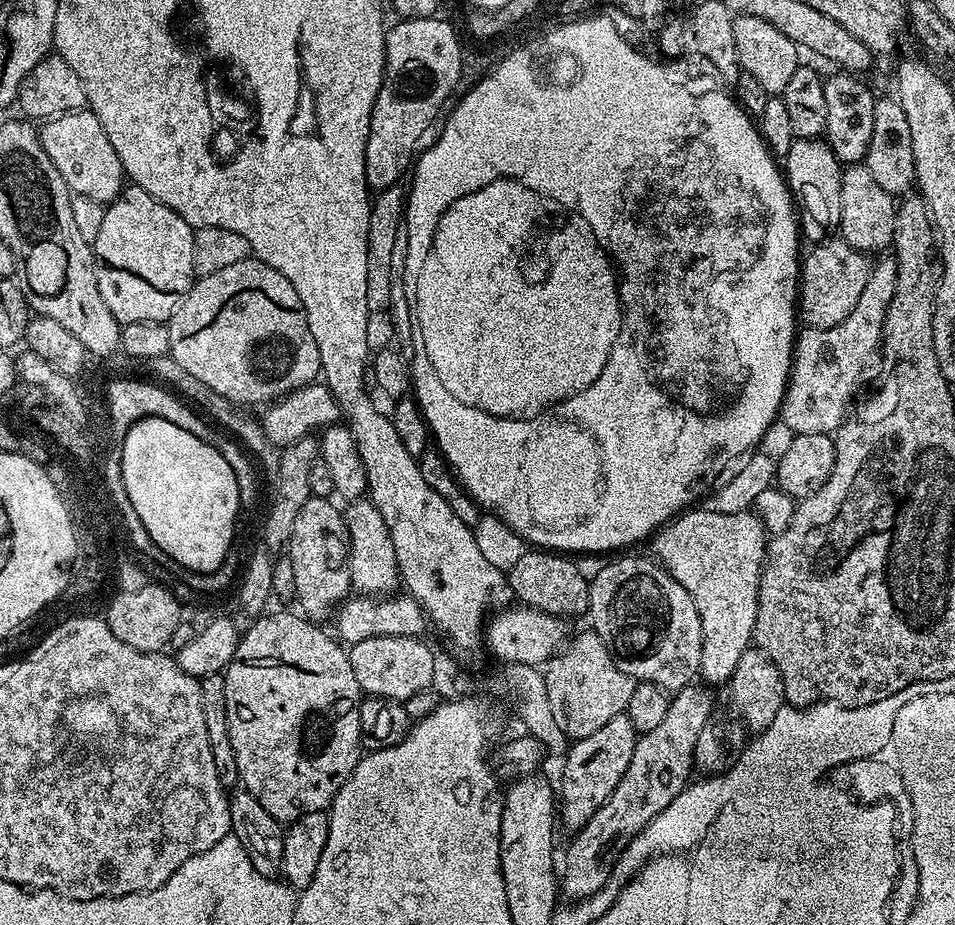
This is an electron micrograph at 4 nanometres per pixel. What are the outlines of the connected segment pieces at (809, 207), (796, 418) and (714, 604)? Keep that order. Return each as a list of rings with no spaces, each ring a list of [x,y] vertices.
[[[796,138],[786,157],[786,183],[793,197],[798,198],[798,228],[805,241],[819,242],[840,222],[840,177],[842,165],[832,148],[823,139]]]
[[[884,254],[877,260],[880,261],[875,261],[872,273],[868,275],[866,290],[862,290],[858,306],[854,306],[838,326],[805,327],[797,335],[792,350],[792,371],[788,373],[788,387],[778,413],[789,433],[832,434],[849,415],[860,375],[864,372],[864,360],[875,354],[876,347],[881,347],[886,310],[890,298],[894,298],[896,257]]]
[[[704,508],[697,512],[681,511],[655,533],[651,543],[660,567],[678,581],[682,590],[694,598],[694,606],[698,606],[704,635],[700,663],[703,683],[724,686],[732,679],[738,658],[753,643],[752,631],[760,606],[760,576],[764,573],[766,529],[755,511],[718,514]]]

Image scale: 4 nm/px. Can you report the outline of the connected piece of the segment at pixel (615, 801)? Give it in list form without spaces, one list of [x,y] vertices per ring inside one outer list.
[[[696,687],[683,688],[681,692],[671,697],[666,718],[662,718],[661,724],[654,730],[643,733],[637,739],[634,755],[630,758],[630,766],[626,766],[626,774],[622,774],[610,798],[606,798],[604,805],[588,819],[586,826],[582,826],[580,831],[571,837],[572,841],[564,852],[564,872],[562,868],[562,875],[558,880],[563,895],[565,892],[569,896],[567,897],[569,901],[584,900],[602,889],[612,873],[617,857],[627,847],[629,840],[643,830],[656,815],[661,814],[662,810],[688,787],[690,783],[688,775],[694,772],[694,748],[697,745],[698,734],[701,733],[702,726],[706,725],[708,716],[714,711],[711,698],[703,692],[705,689]]]

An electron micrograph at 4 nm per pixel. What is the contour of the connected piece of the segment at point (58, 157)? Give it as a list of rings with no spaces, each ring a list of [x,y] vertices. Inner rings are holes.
[[[77,110],[45,120],[39,134],[42,150],[46,150],[54,170],[62,174],[69,192],[94,198],[94,202],[105,206],[120,197],[126,187],[122,158],[118,158],[110,138],[106,138],[106,130],[102,130],[102,122],[91,110]]]

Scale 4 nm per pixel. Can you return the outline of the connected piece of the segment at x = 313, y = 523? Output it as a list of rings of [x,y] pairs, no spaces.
[[[316,496],[313,500],[305,499],[299,509],[295,511],[293,526],[288,529],[286,553],[291,565],[294,566],[294,586],[296,587],[295,603],[300,603],[299,611],[313,622],[331,621],[334,613],[345,600],[349,599],[353,591],[348,565],[348,527],[344,521],[344,513],[335,508],[328,500]]]

